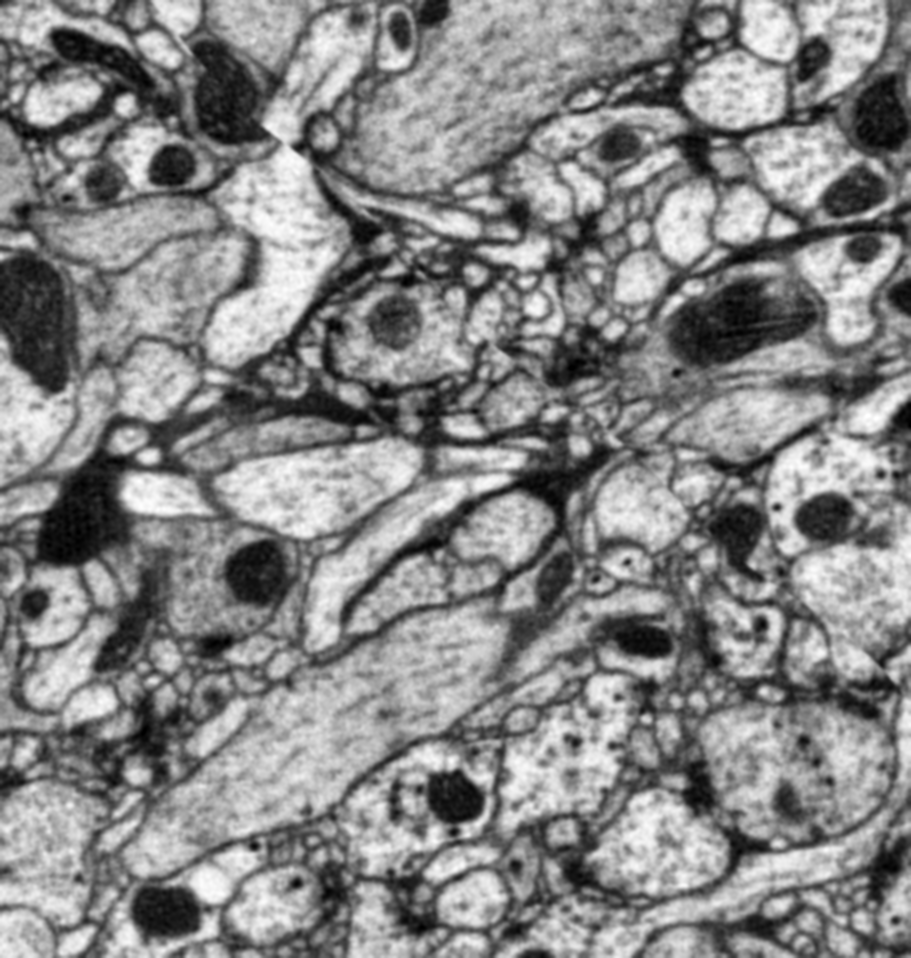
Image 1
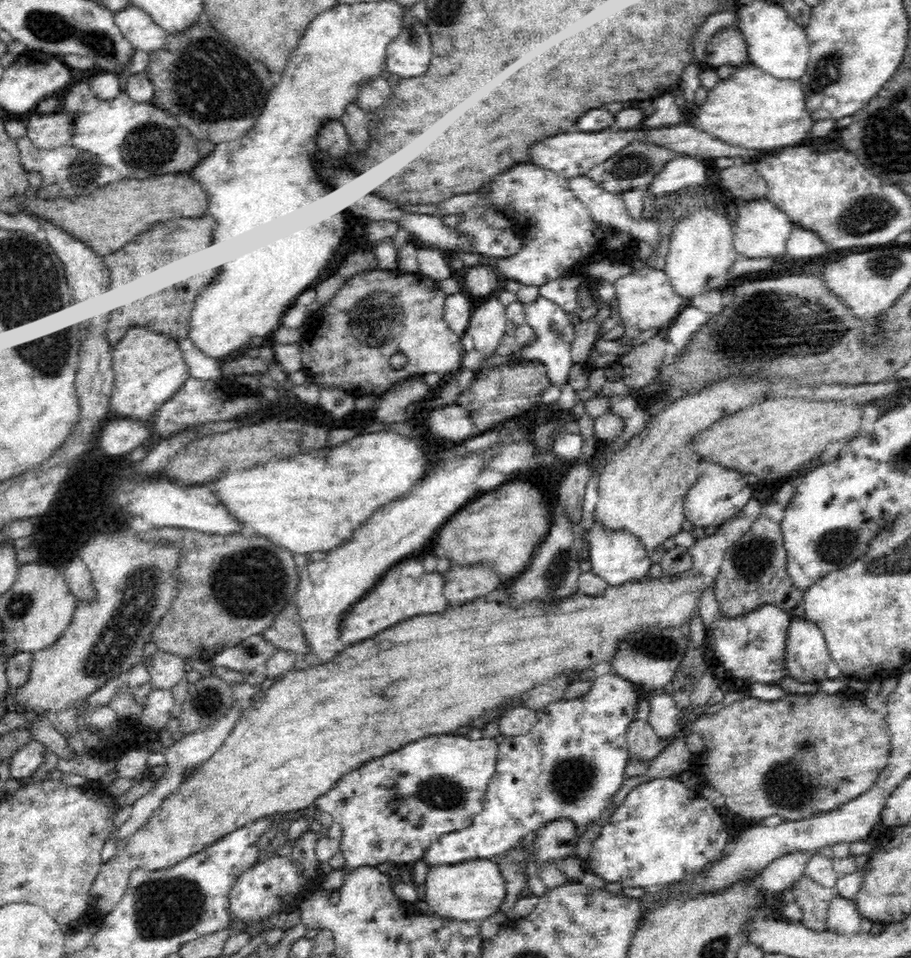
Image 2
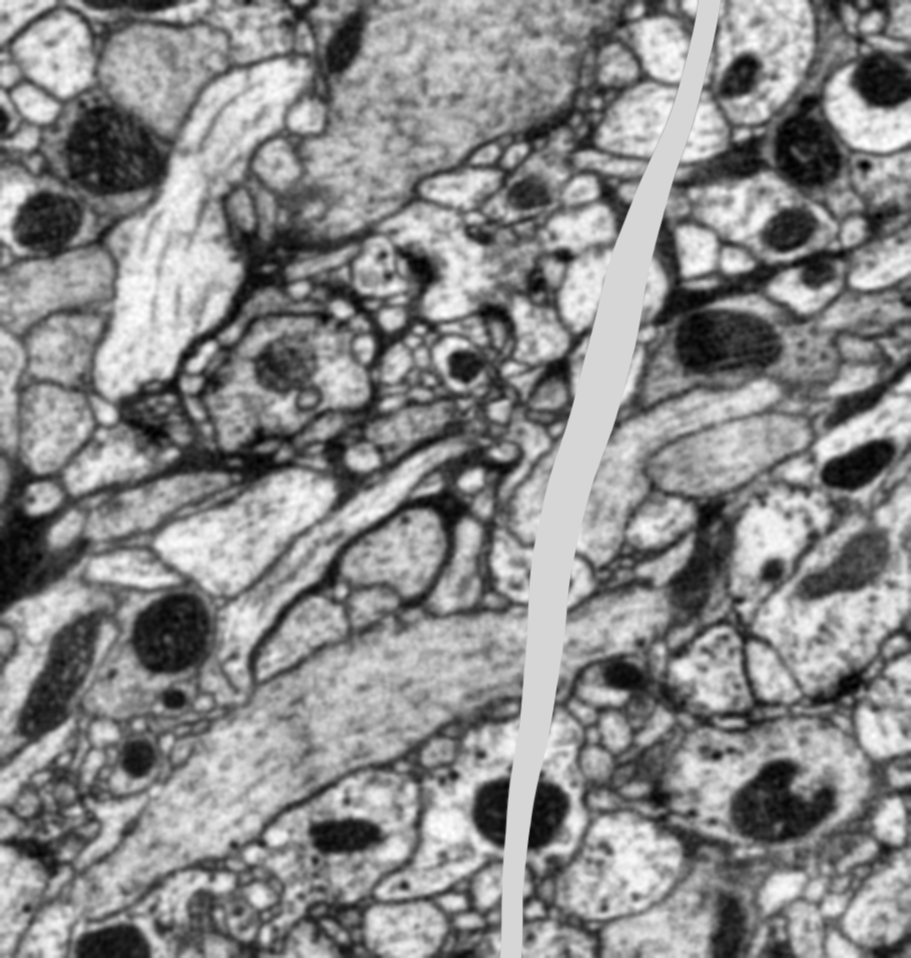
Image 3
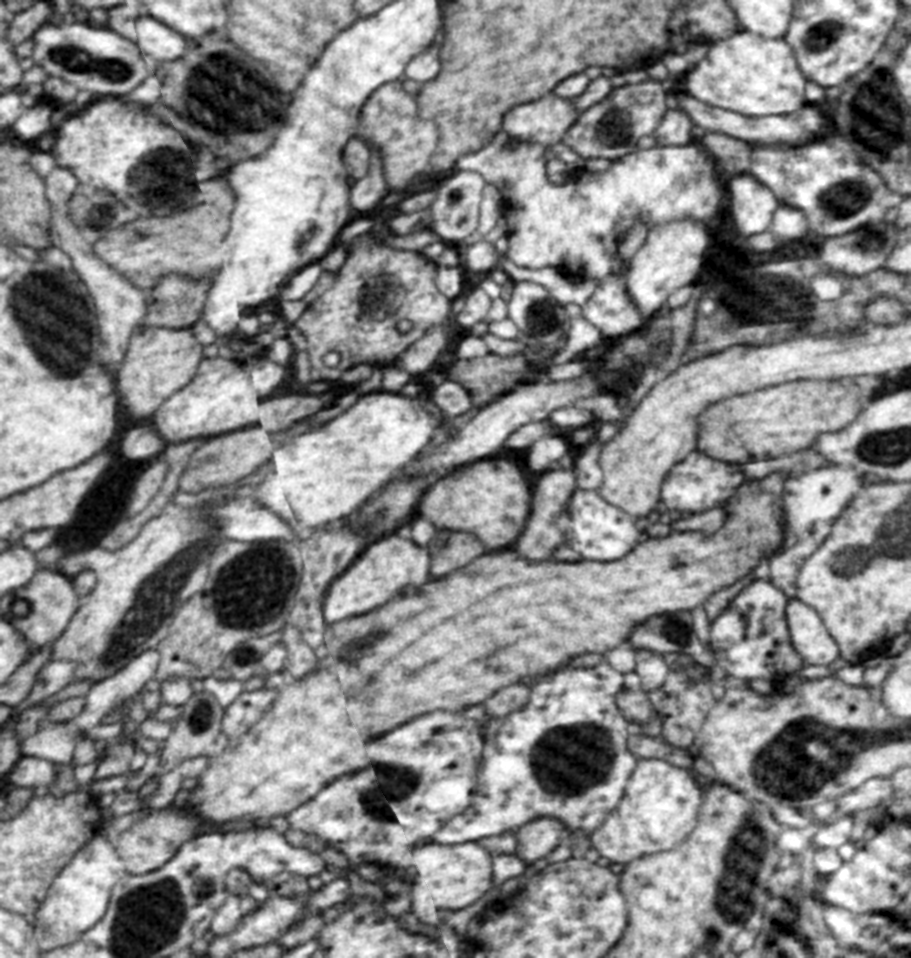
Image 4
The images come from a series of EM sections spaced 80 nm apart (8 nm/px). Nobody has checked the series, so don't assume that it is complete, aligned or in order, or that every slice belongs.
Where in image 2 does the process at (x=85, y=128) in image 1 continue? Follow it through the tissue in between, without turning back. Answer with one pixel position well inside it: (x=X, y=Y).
(x=54, y=131)

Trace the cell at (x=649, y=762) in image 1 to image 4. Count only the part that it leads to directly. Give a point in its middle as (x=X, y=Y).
(x=635, y=706)

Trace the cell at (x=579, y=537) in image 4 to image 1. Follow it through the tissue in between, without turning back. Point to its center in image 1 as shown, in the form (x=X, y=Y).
(x=628, y=564)

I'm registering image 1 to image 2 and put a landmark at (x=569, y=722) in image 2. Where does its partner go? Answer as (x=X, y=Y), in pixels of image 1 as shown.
(x=568, y=721)

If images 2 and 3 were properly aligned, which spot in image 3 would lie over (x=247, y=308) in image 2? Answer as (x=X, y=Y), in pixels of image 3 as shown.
(x=150, y=359)

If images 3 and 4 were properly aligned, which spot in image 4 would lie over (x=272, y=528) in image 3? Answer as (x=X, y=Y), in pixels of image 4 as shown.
(x=361, y=458)

